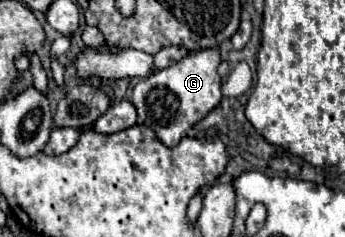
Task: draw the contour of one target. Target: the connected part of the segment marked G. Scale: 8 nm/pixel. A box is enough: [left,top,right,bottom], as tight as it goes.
[132,50,222,148]

